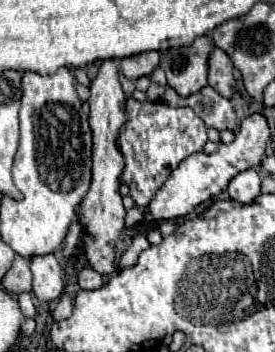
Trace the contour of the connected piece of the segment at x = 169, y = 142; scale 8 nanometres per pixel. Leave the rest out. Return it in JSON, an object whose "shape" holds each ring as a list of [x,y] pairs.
{"shape":[[[134,97],[126,101],[126,117],[128,121],[122,125],[118,133],[118,149],[126,159],[126,165],[120,173],[120,183],[128,185],[130,197],[134,199],[134,207],[126,213],[126,227],[136,227],[142,223],[144,215],[148,213],[150,201],[162,189],[164,181],[170,173],[192,153],[204,149],[206,127],[204,121],[190,109],[190,107],[170,107],[160,101],[146,101],[140,103]]]}

